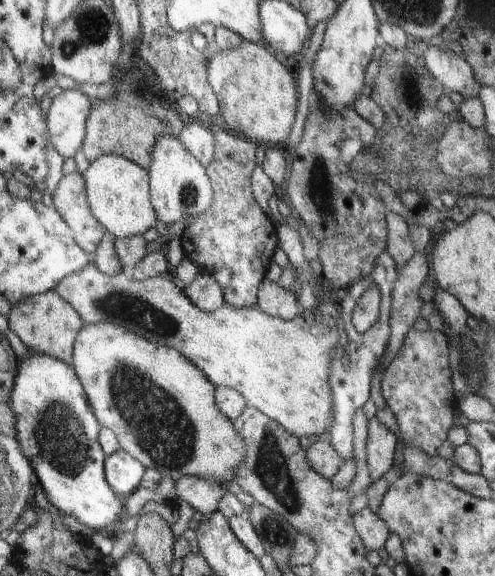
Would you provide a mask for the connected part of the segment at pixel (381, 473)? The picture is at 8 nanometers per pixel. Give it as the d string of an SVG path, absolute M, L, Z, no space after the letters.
M375 415L369 420L367 438L366 458L373 481L386 476L392 468L398 437Z

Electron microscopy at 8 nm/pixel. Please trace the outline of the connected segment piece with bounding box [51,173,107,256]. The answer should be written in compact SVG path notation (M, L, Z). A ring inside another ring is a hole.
M80 173L63 174L51 197L56 212L72 230L76 244L92 256L107 231L90 210L84 177Z

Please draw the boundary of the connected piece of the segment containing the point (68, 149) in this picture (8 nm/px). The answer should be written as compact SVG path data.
M62 89L46 113L49 141L62 158L82 152L91 100L78 90Z

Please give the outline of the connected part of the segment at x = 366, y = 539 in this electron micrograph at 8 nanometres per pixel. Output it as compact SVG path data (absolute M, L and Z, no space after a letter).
M365 507L353 516L356 532L369 551L376 551L385 547L390 534L385 522L374 514L370 507Z

